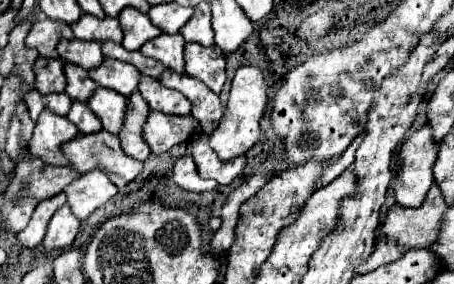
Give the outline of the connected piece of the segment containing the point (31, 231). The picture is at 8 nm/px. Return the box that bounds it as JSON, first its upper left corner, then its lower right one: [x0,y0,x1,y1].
[17,192,67,248]

